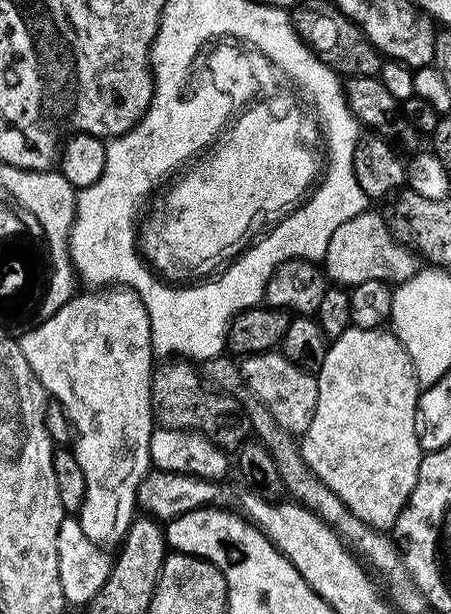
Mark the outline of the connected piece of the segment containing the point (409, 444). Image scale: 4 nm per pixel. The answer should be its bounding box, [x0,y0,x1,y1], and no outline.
[300,327,424,530]

